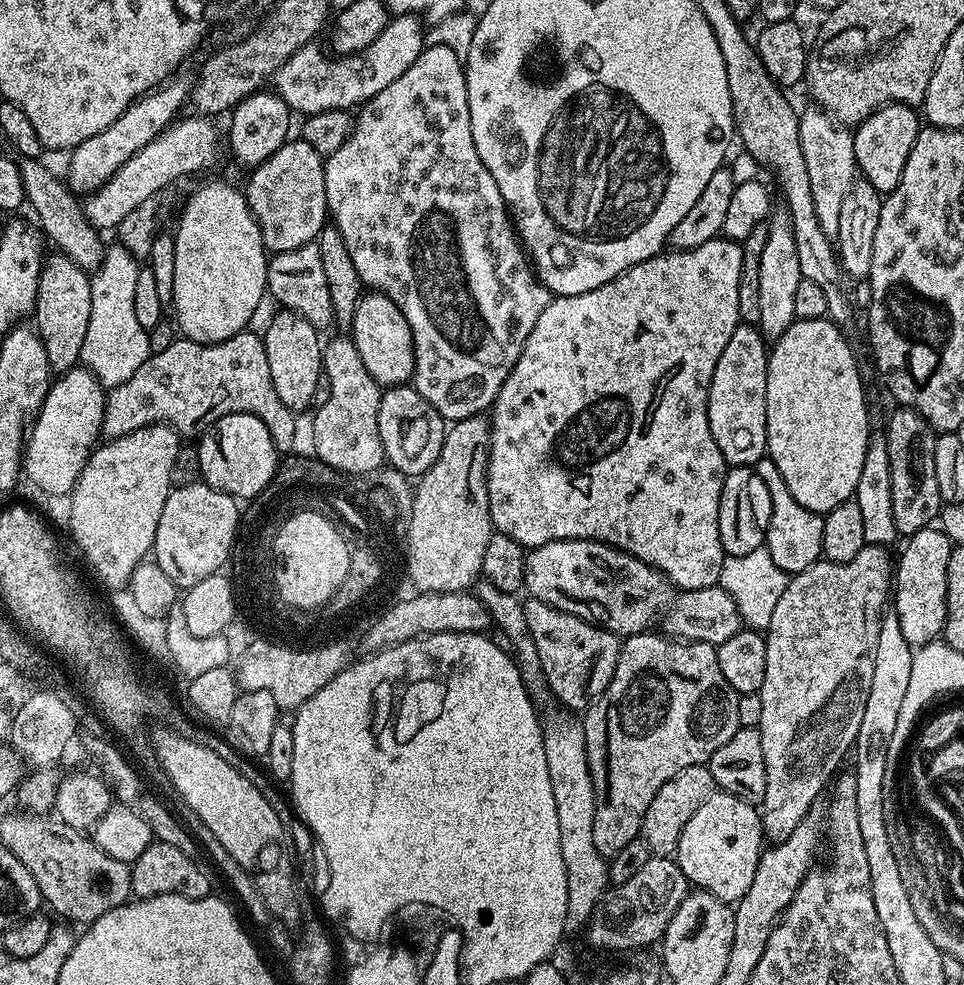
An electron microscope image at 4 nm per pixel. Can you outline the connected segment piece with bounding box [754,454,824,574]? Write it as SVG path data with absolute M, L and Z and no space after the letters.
M764 455L755 466L754 471L762 482L766 482L766 490L770 490L770 522L764 535L764 542L770 554L774 558L774 566L778 570L789 574L795 574L814 566L823 557L822 550L822 526L824 518L821 513L814 510L806 510L806 506L794 499L794 494L790 494L790 489L786 486L786 481L782 479L782 473L778 466L768 455Z

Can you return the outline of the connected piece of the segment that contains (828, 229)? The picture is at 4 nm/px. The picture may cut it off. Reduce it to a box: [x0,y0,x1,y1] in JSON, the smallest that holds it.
[798,107,858,238]

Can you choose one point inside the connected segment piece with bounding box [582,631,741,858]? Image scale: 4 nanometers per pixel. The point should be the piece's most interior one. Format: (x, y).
(667, 706)

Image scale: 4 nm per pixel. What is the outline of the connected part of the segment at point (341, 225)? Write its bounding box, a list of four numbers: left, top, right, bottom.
[324,45,550,422]

